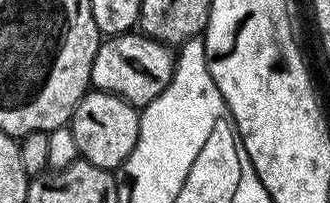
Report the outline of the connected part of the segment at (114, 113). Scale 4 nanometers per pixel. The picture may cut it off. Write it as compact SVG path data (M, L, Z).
M96 89L90 90L82 97L71 120L75 141L81 150L81 158L110 169L120 168L131 153L131 149L135 149L140 124L138 108L132 103L126 103L117 95Z

